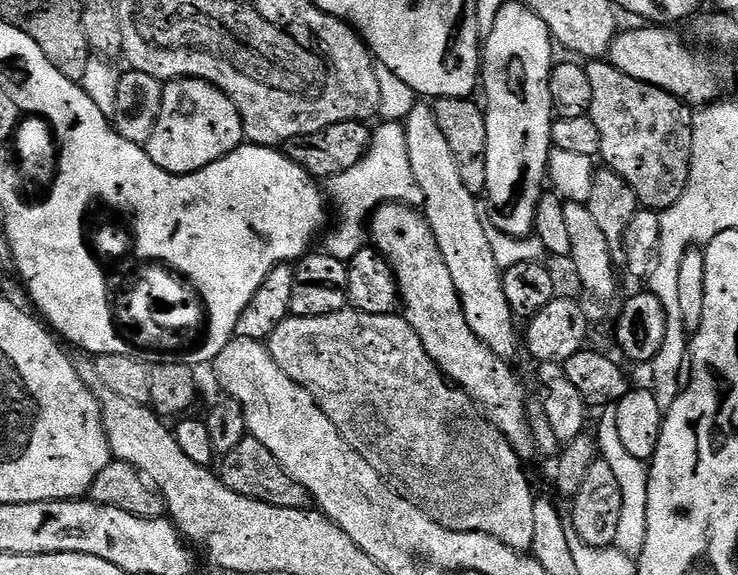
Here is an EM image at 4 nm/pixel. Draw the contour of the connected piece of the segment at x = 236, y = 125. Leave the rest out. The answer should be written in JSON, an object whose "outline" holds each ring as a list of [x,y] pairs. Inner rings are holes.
{"outline":[[[181,78],[164,84],[162,110],[146,145],[148,156],[159,168],[176,176],[202,170],[245,143],[242,118],[220,88],[204,80]]]}

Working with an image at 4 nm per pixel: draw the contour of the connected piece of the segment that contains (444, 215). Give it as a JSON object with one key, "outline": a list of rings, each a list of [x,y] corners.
{"outline":[[[417,102],[402,123],[406,134],[406,150],[410,156],[410,170],[414,172],[414,178],[424,195],[422,211],[428,219],[430,230],[434,230],[438,250],[442,250],[442,258],[446,262],[446,270],[450,270],[450,278],[454,278],[466,322],[487,348],[494,350],[494,354],[503,360],[511,361],[516,352],[517,321],[502,290],[502,270],[498,262],[494,262],[490,241],[486,239],[481,205],[480,208],[476,205],[479,204],[477,197],[472,196],[462,182],[458,162],[454,162],[454,150],[450,150],[450,142],[446,142],[442,126],[438,126],[435,107],[428,102]]]}

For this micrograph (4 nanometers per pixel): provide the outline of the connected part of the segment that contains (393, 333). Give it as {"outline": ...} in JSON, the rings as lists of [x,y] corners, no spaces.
{"outline":[[[345,310],[325,316],[289,315],[288,319],[282,322],[282,326],[278,326],[278,330],[274,330],[272,337],[266,341],[266,347],[268,353],[274,358],[274,362],[278,362],[280,369],[290,378],[294,378],[294,382],[298,382],[298,386],[302,386],[316,399],[317,406],[324,411],[326,418],[330,418],[330,422],[334,422],[338,434],[342,434],[342,438],[346,438],[348,445],[358,454],[362,454],[362,458],[366,458],[366,462],[370,462],[370,466],[374,466],[374,470],[391,486],[394,492],[402,498],[406,498],[406,502],[418,506],[418,510],[422,510],[422,514],[426,514],[431,520],[438,522],[438,526],[442,526],[446,530],[490,534],[494,538],[498,538],[498,542],[510,546],[515,552],[521,554],[527,553],[531,549],[534,542],[536,496],[534,491],[532,492],[532,484],[528,481],[523,466],[520,465],[523,464],[522,458],[510,446],[506,437],[495,428],[491,420],[484,415],[476,401],[463,388],[453,384],[445,376],[440,366],[434,362],[434,358],[430,358],[430,354],[426,354],[426,346],[422,346],[422,338],[418,338],[418,334],[403,315],[383,316],[355,310]]]}

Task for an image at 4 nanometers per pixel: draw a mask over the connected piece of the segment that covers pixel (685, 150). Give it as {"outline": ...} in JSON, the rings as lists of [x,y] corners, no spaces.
{"outline":[[[593,59],[587,69],[593,91],[590,115],[602,134],[603,163],[630,182],[630,190],[645,209],[674,206],[690,178],[693,109],[658,86],[622,74],[603,59]]]}

